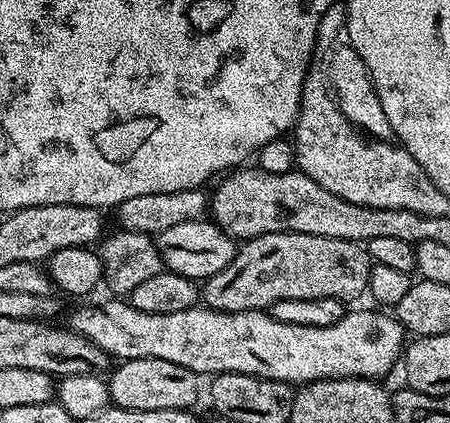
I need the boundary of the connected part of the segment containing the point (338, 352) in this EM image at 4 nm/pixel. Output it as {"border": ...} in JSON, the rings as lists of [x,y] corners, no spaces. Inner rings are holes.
{"border":[[[109,300],[113,301],[75,310],[67,321],[68,328],[95,343],[110,358],[167,359],[167,363],[179,363],[179,367],[187,367],[198,375],[246,373],[279,379],[294,387],[340,377],[381,379],[384,373],[392,371],[396,361],[398,364],[402,360],[407,344],[407,334],[396,316],[388,317],[385,311],[349,311],[331,327],[299,327],[283,323],[263,309],[228,313],[194,307],[172,315],[151,315],[139,311],[128,300]]]}

